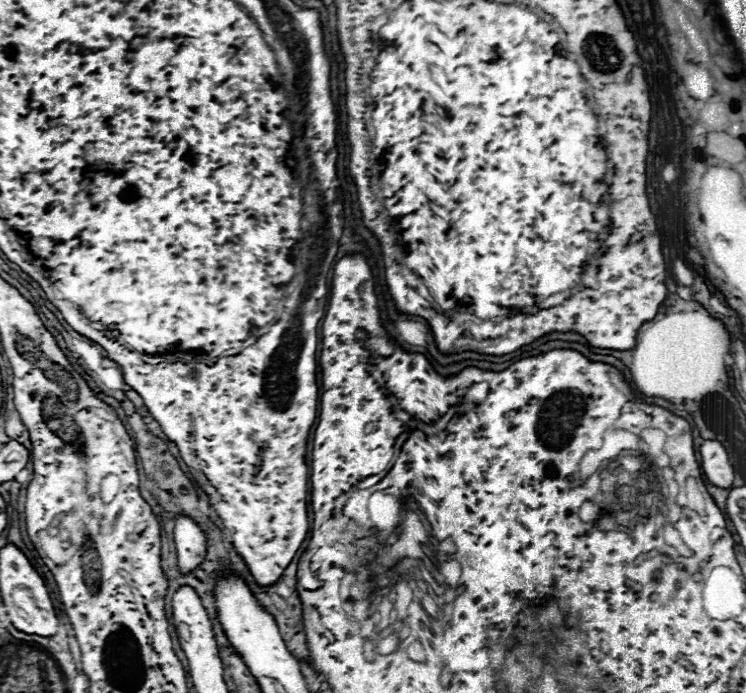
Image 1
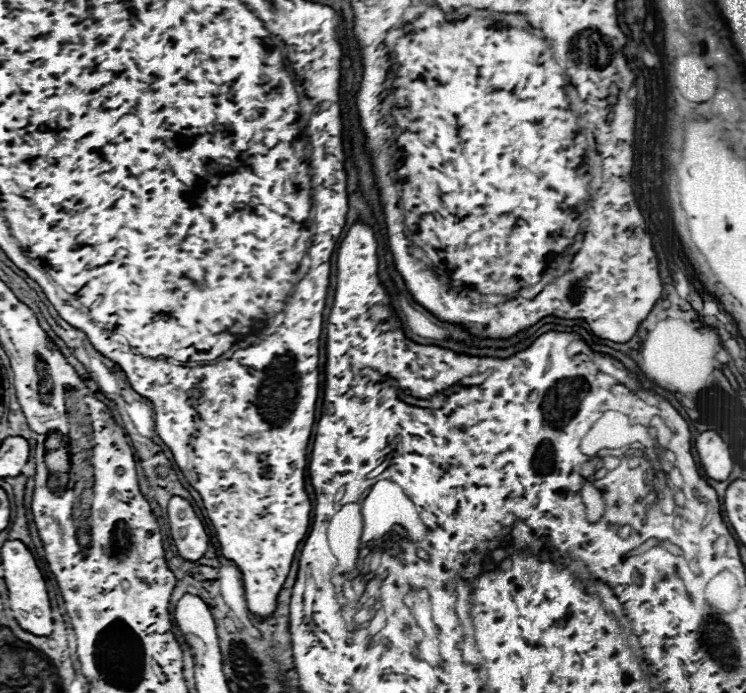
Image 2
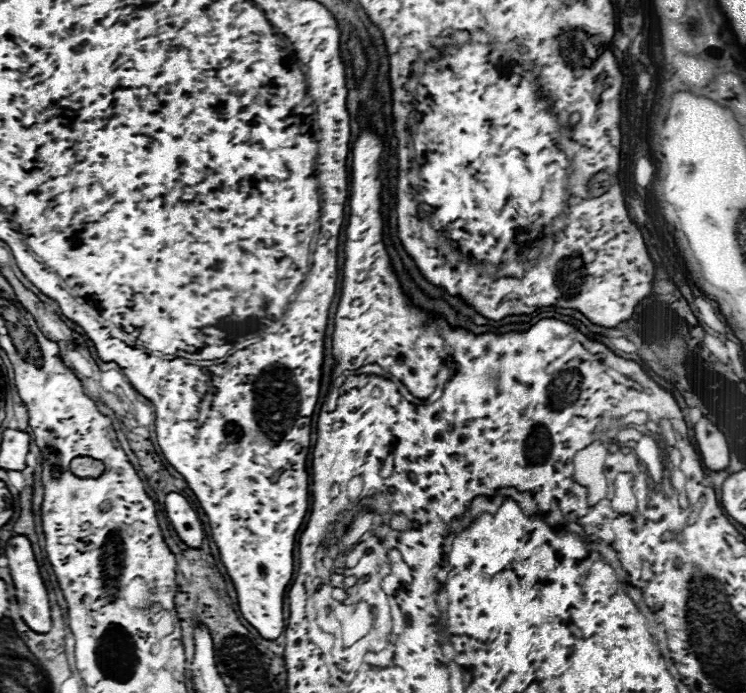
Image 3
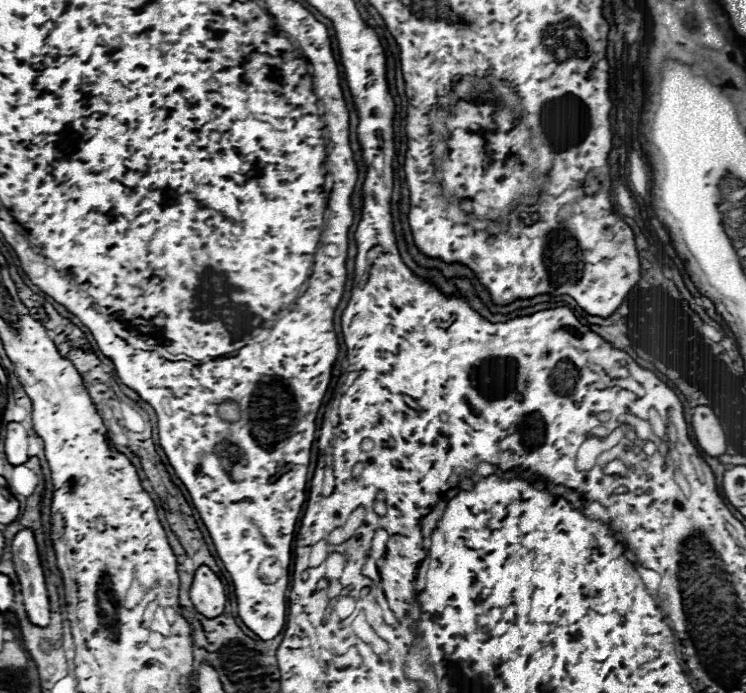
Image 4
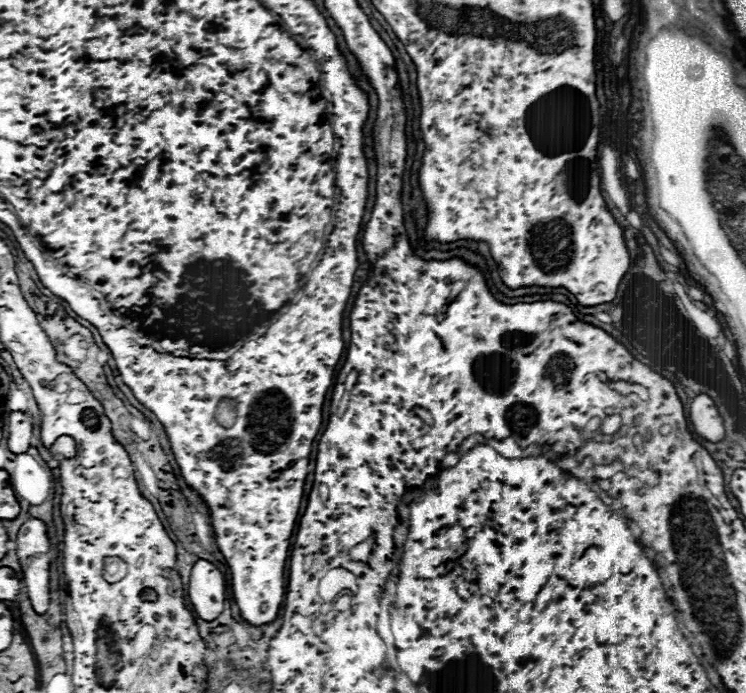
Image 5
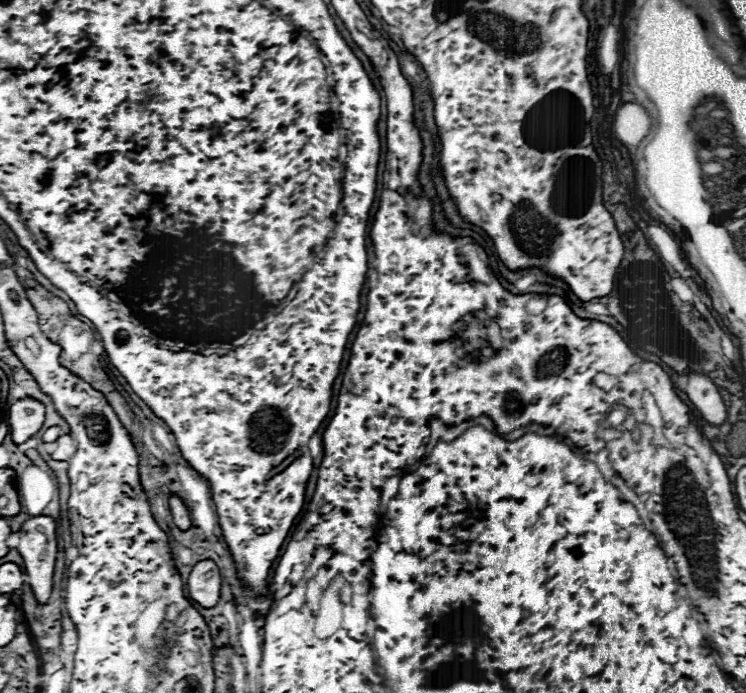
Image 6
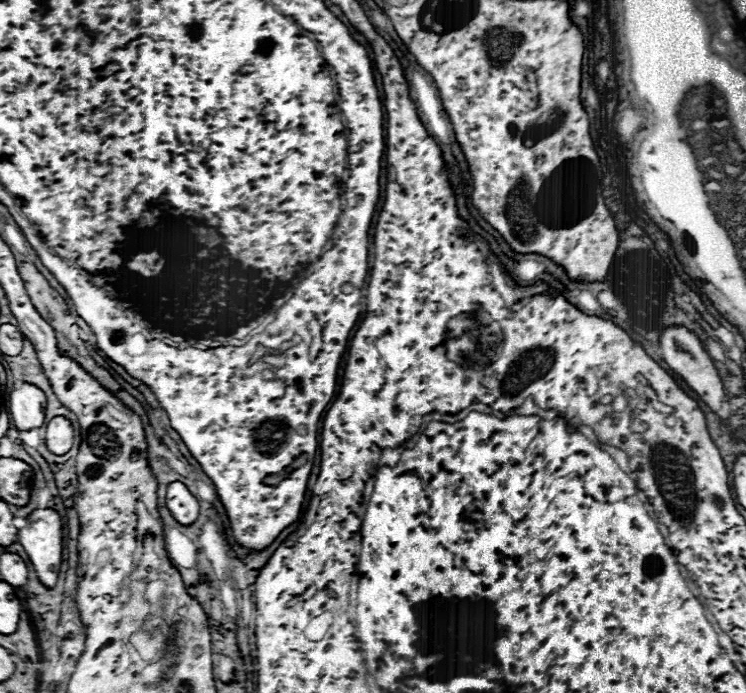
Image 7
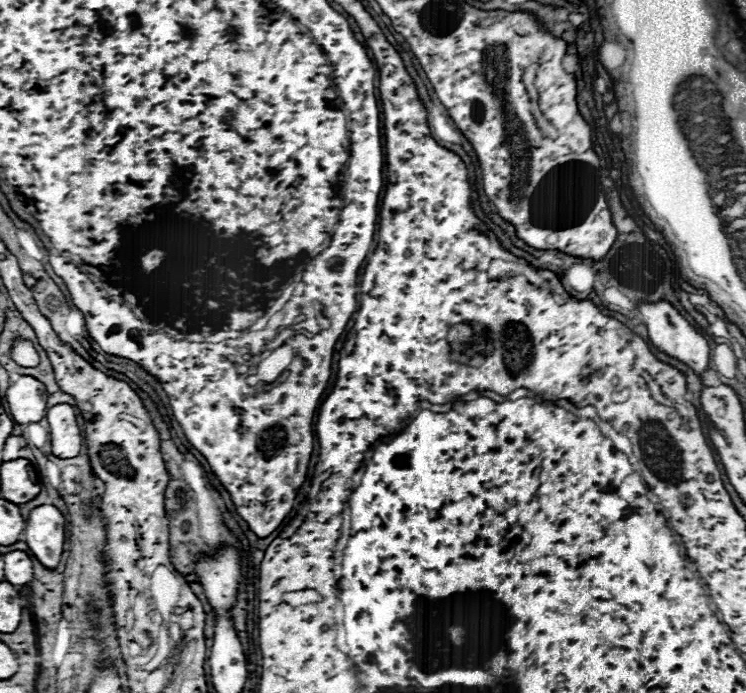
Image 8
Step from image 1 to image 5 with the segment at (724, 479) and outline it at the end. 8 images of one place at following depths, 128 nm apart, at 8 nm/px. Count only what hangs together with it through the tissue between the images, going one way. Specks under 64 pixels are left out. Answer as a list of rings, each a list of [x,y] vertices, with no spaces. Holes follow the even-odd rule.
[[[698,394],[692,404],[690,404],[690,420],[694,424],[694,430],[710,440],[710,442],[718,442],[724,436],[724,422],[722,416],[718,412],[718,408],[714,406],[714,400],[706,394]]]

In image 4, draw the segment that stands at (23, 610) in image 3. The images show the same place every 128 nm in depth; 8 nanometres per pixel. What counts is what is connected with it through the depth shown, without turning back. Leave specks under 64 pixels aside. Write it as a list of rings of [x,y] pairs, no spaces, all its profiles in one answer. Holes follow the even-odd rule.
[[[22,528],[10,546],[12,552],[12,564],[20,580],[20,590],[24,598],[24,608],[32,624],[36,626],[48,626],[50,624],[50,602],[48,602],[48,590],[44,572],[40,566],[38,556],[38,544],[34,538],[34,532],[30,528]]]

